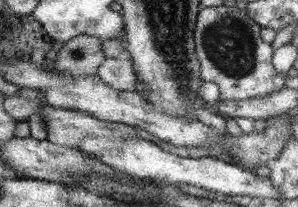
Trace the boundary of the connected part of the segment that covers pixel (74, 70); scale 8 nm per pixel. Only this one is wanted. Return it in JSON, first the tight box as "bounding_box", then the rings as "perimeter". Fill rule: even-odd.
{"bounding_box":[52,35,105,77],"perimeter":[[[78,35],[66,42],[52,71],[74,77],[96,75],[105,60],[101,40],[94,35]]]}

